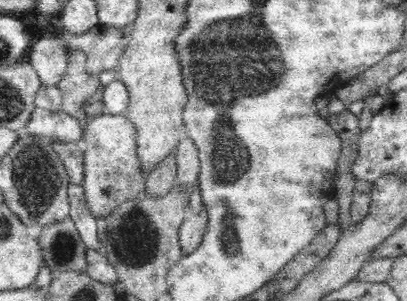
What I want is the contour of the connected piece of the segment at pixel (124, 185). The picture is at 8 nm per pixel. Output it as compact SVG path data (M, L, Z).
M103 112L90 117L83 133L84 183L86 206L94 218L107 219L128 199L143 196L146 178L138 160L137 131L125 116Z

